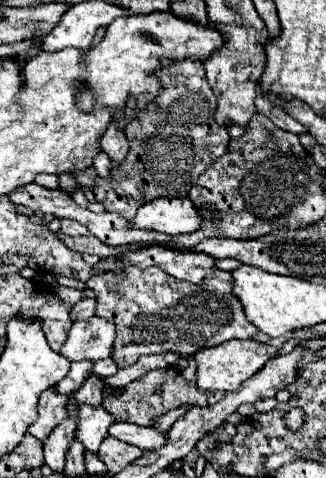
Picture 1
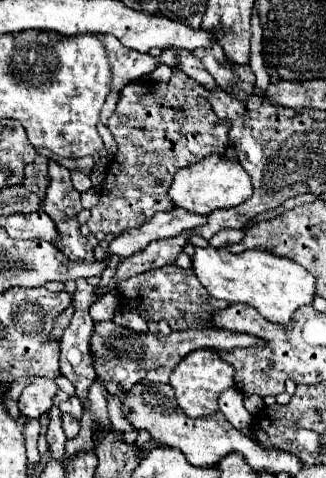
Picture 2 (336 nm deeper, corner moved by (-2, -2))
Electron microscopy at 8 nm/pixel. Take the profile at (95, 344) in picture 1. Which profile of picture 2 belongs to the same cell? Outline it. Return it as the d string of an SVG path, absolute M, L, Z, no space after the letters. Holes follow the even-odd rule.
M34 377L30 385L24 387L20 399L18 399L18 409L26 417L40 417L42 413L48 413L54 401L54 395L60 391L56 385L56 379L48 377Z

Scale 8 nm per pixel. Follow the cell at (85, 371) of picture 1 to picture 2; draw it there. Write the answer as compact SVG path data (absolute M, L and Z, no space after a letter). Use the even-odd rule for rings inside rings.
M52 407L50 411L50 425L46 431L46 439L52 451L54 459L62 459L62 451L64 451L64 443L66 443L66 435L62 429L62 413L58 411L58 407Z

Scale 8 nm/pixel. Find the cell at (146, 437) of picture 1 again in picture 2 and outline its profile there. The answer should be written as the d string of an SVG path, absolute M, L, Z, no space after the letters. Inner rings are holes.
M70 397L66 403L60 403L60 411L62 413L70 413L76 419L80 419L82 417L82 403L80 403L78 397Z

